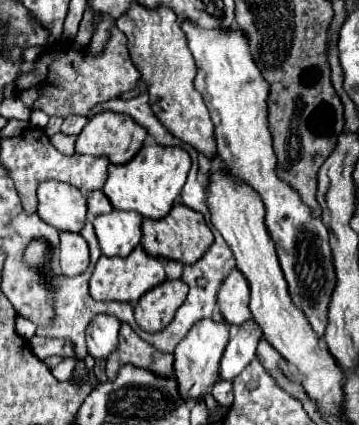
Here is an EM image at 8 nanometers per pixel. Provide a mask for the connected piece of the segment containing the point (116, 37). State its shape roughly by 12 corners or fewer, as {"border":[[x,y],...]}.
{"border":[[126,35],[100,55],[58,41],[16,81],[28,109],[86,115],[132,91]]}

